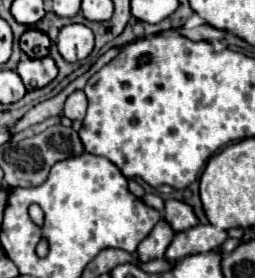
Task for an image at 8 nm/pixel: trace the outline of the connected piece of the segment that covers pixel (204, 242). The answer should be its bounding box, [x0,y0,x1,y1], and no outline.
[165,225,227,261]

